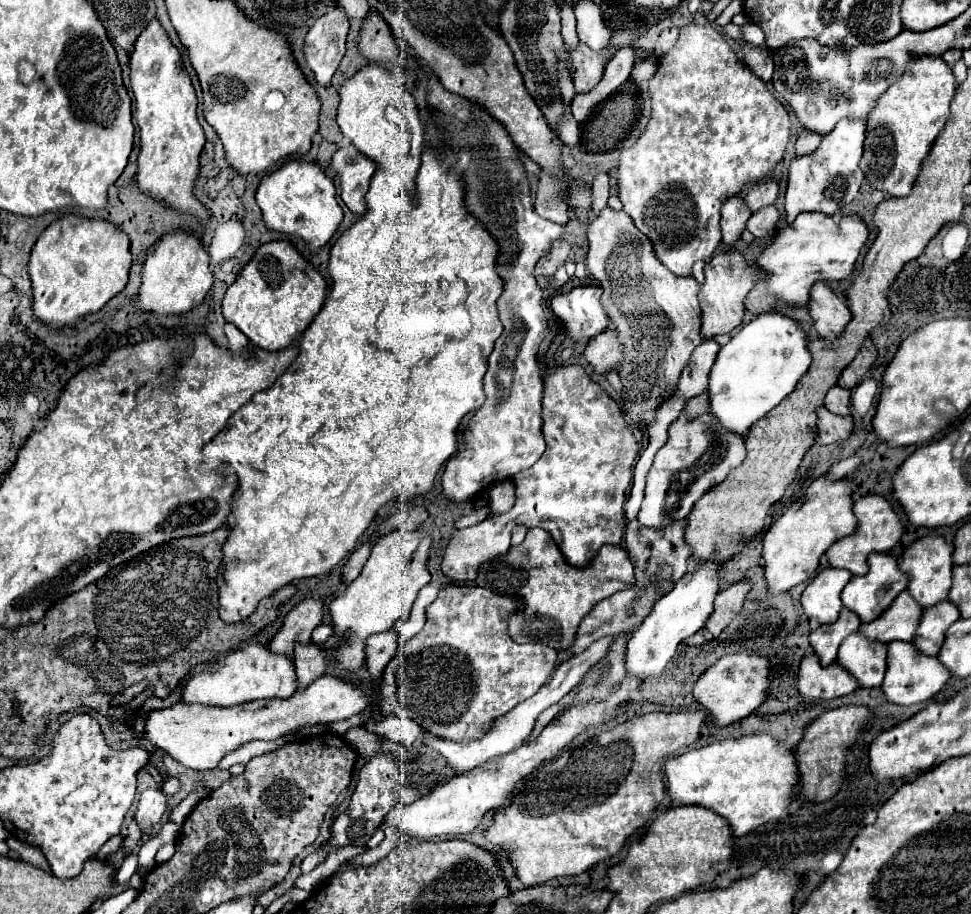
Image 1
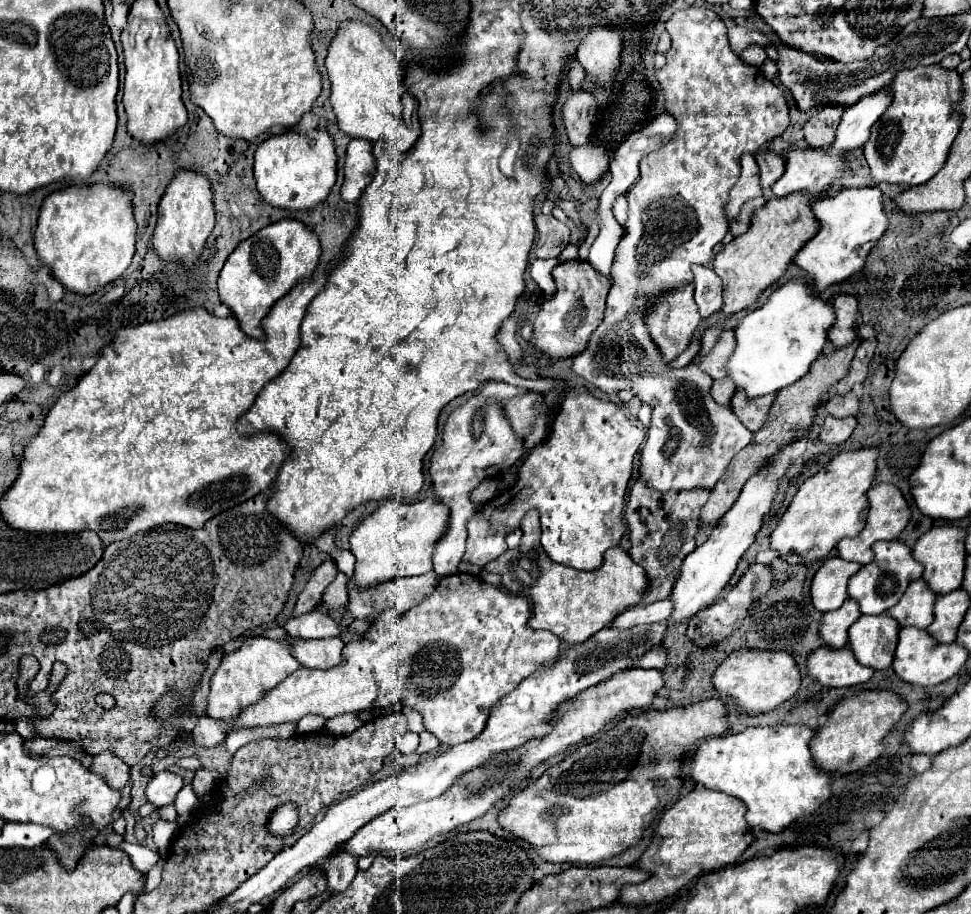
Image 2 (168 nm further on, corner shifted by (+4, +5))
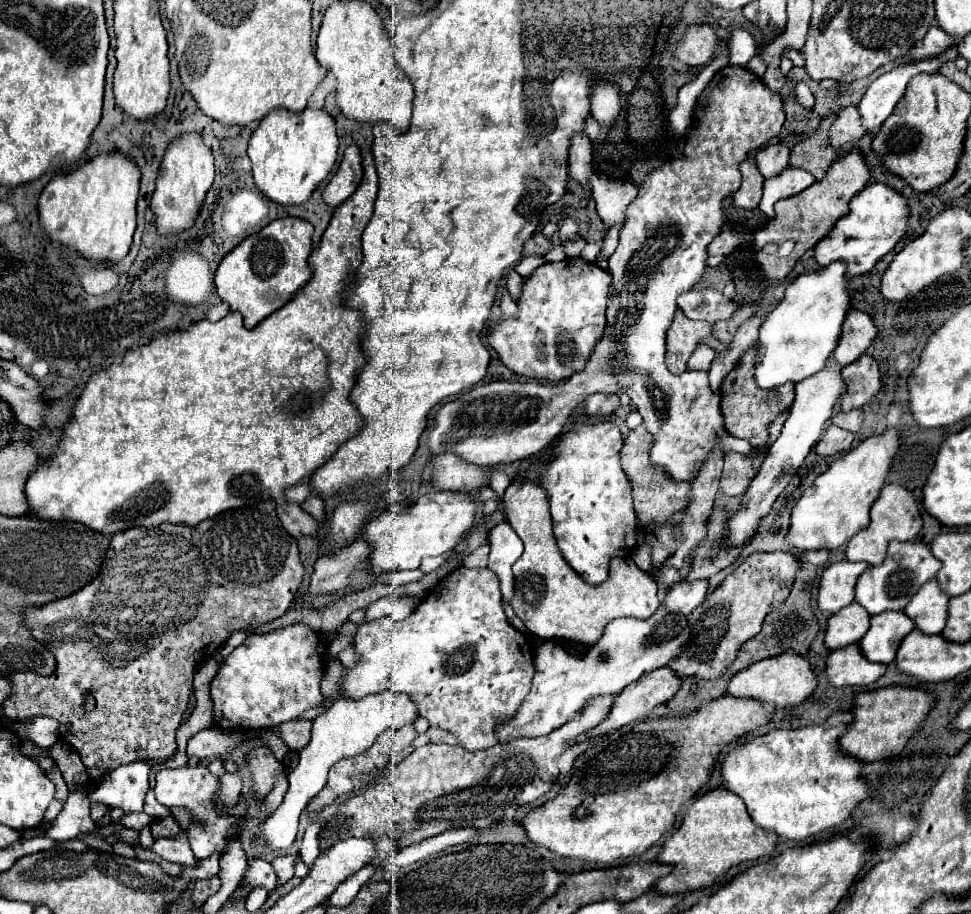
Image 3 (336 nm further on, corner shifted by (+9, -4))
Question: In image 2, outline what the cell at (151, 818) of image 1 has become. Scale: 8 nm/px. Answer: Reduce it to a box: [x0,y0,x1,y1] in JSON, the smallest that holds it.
[146,771,184,809]

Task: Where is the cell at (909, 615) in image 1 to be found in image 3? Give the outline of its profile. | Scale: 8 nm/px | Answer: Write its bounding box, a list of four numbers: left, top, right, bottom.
[903,580,947,634]

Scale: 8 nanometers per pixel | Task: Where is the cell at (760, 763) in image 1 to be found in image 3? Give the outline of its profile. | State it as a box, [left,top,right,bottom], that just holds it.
[721,724,869,840]

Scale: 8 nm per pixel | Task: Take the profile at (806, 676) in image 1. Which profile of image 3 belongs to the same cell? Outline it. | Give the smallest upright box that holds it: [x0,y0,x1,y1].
[825,644,885,686]

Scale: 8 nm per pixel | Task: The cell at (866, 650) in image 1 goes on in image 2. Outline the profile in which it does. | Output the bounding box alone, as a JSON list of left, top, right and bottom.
[848,613,900,671]

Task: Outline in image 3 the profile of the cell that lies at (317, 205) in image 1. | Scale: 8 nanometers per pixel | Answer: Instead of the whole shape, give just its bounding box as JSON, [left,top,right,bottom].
[249,108,339,206]

